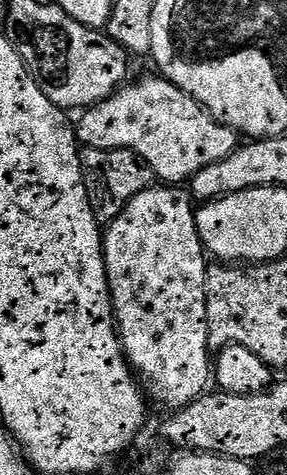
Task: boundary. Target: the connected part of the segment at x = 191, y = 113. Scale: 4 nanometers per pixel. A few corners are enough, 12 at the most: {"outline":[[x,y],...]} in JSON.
{"outline":[[160,75],[75,121],[87,149],[130,149],[192,182],[239,135]]}

